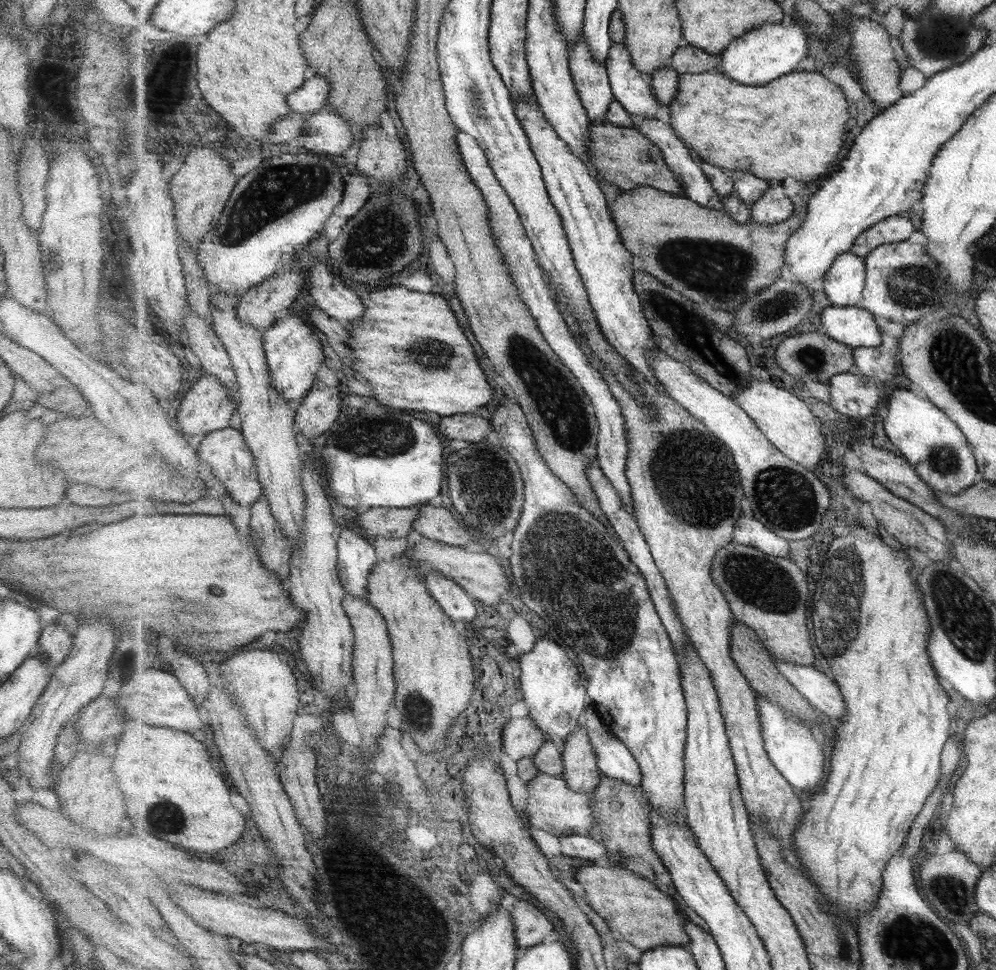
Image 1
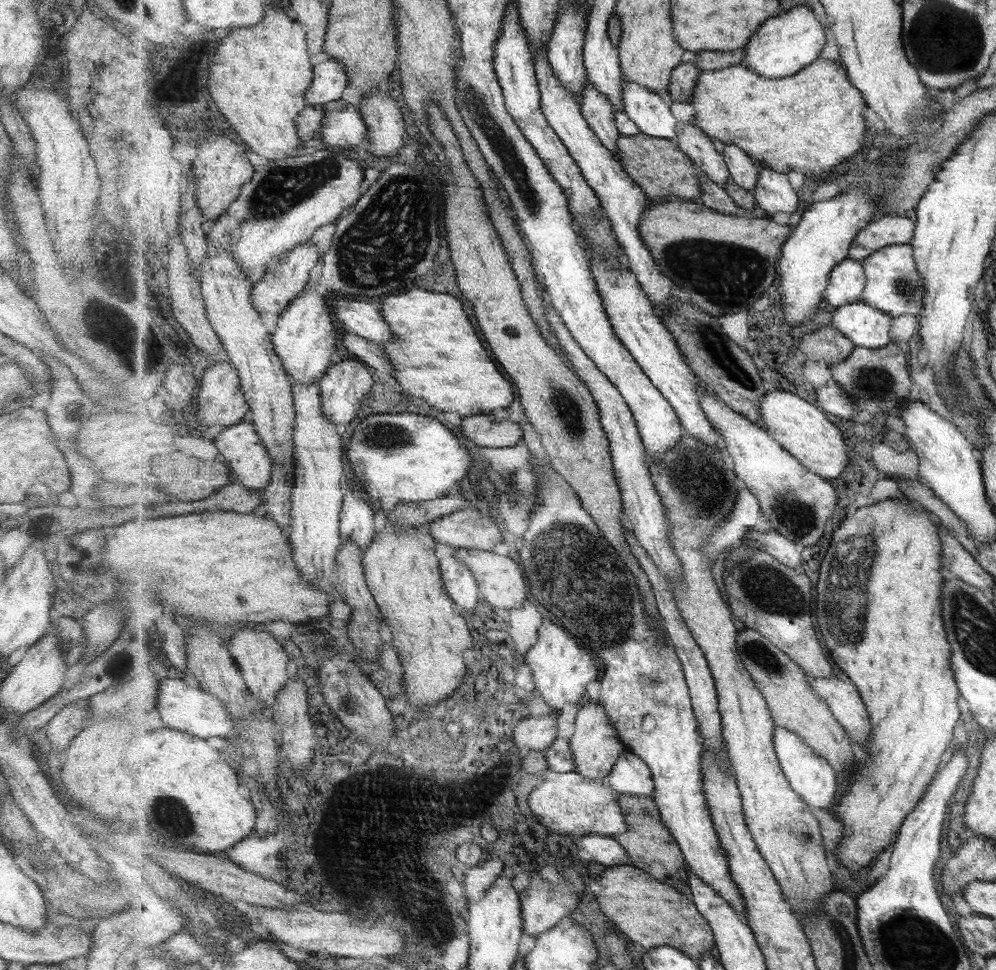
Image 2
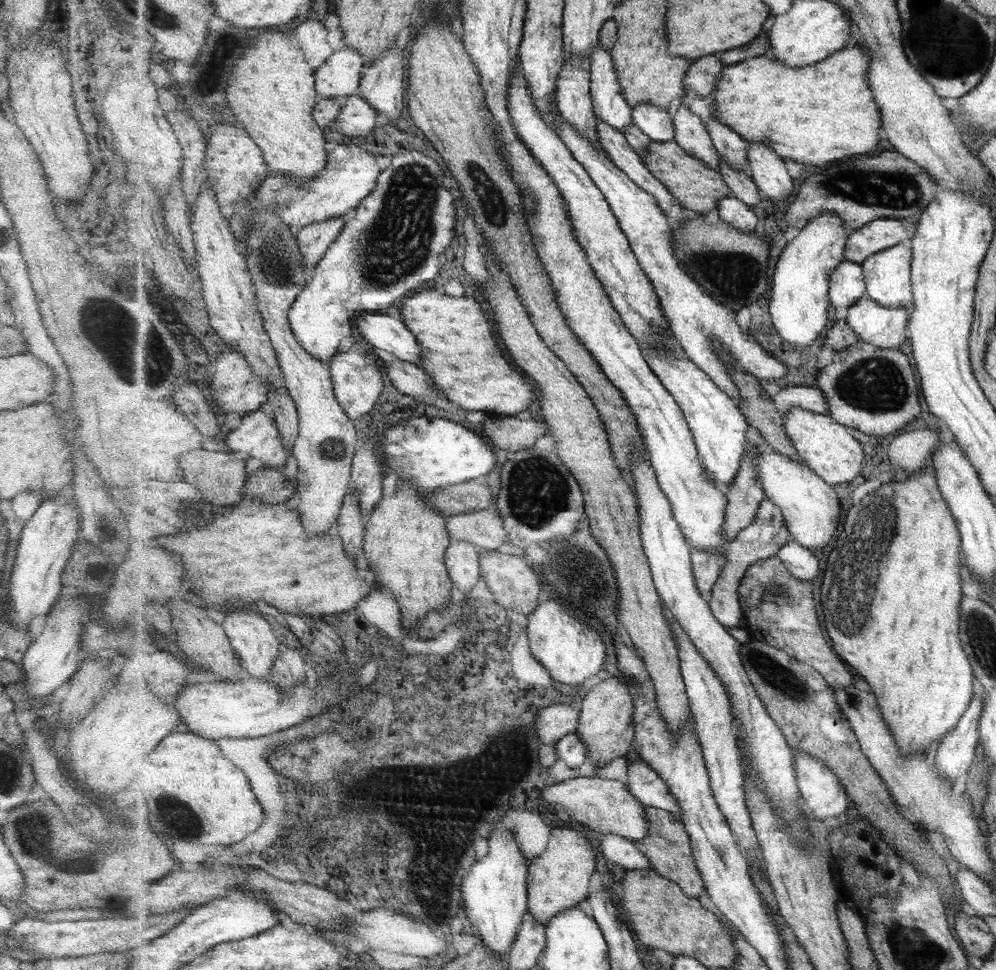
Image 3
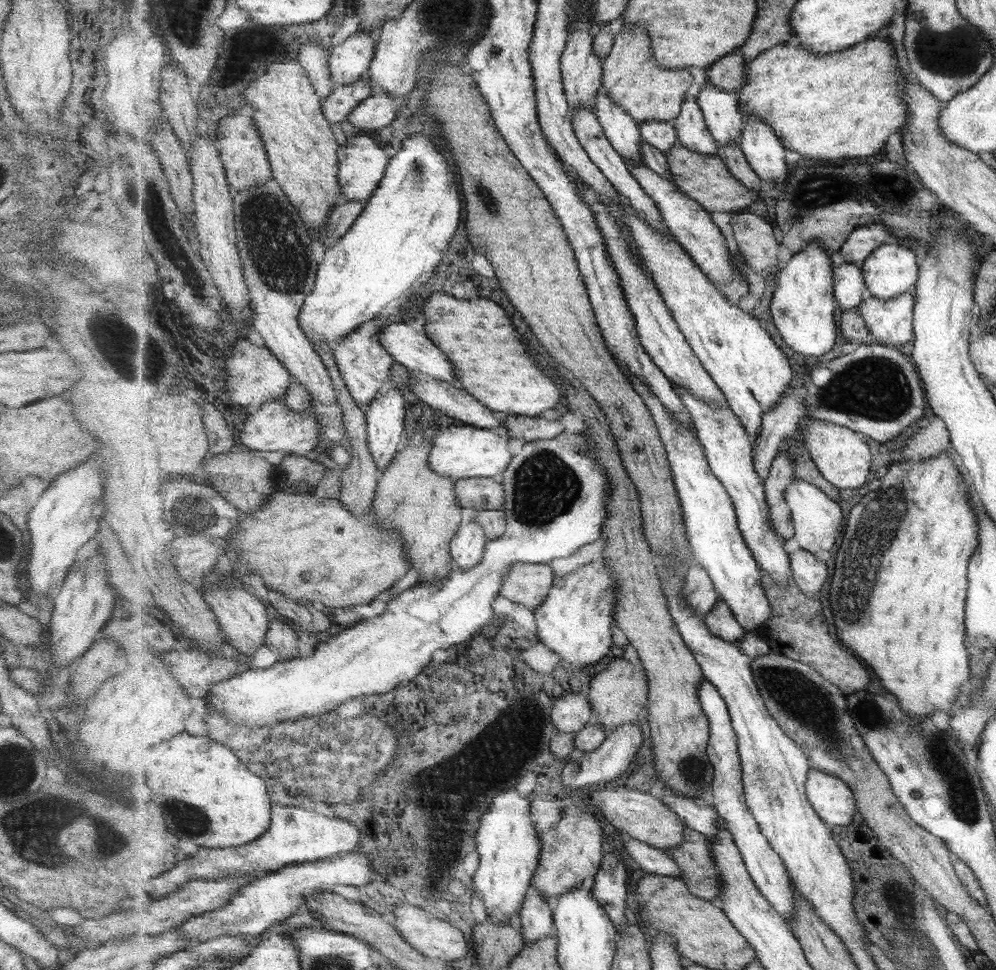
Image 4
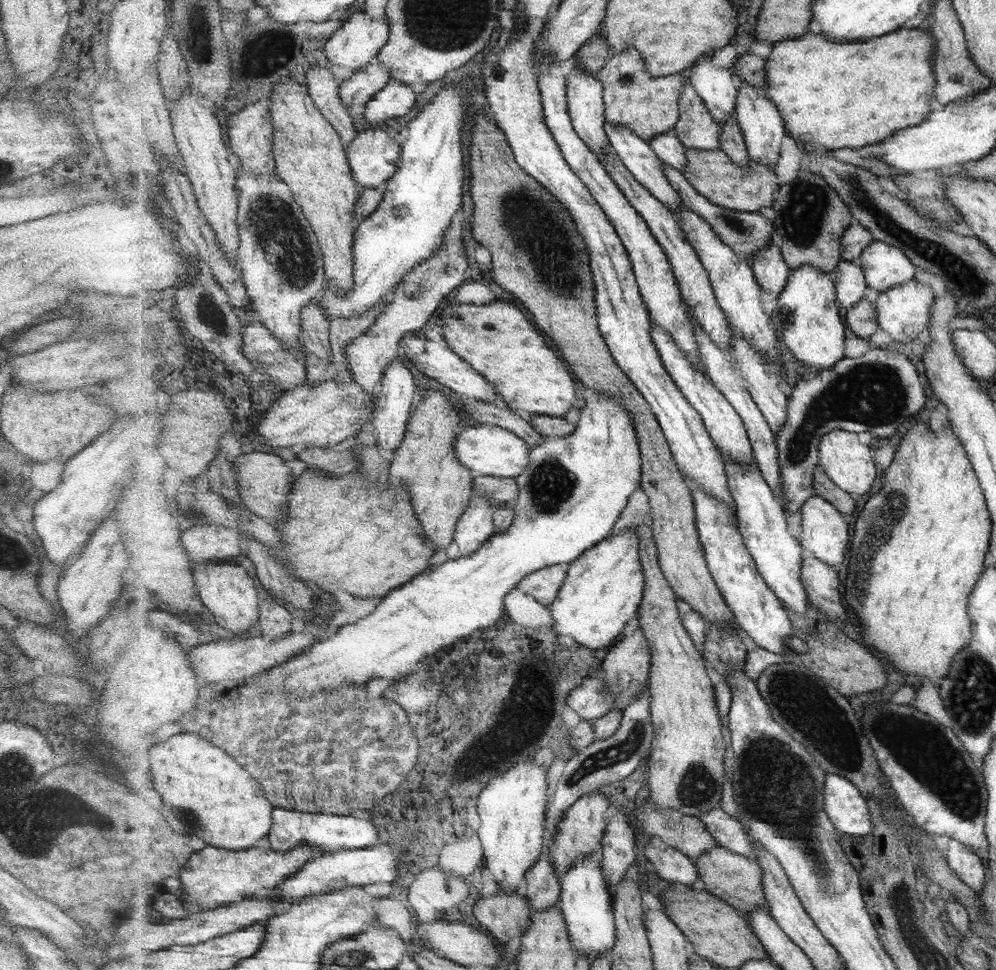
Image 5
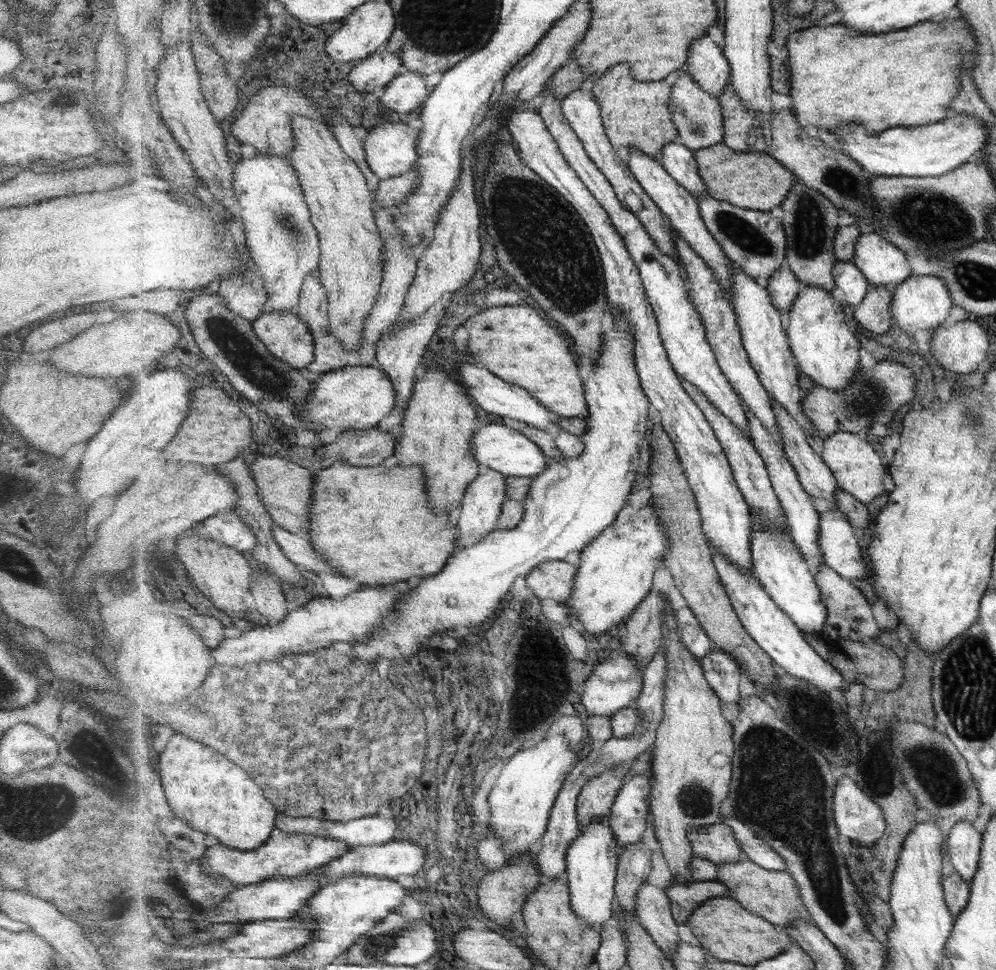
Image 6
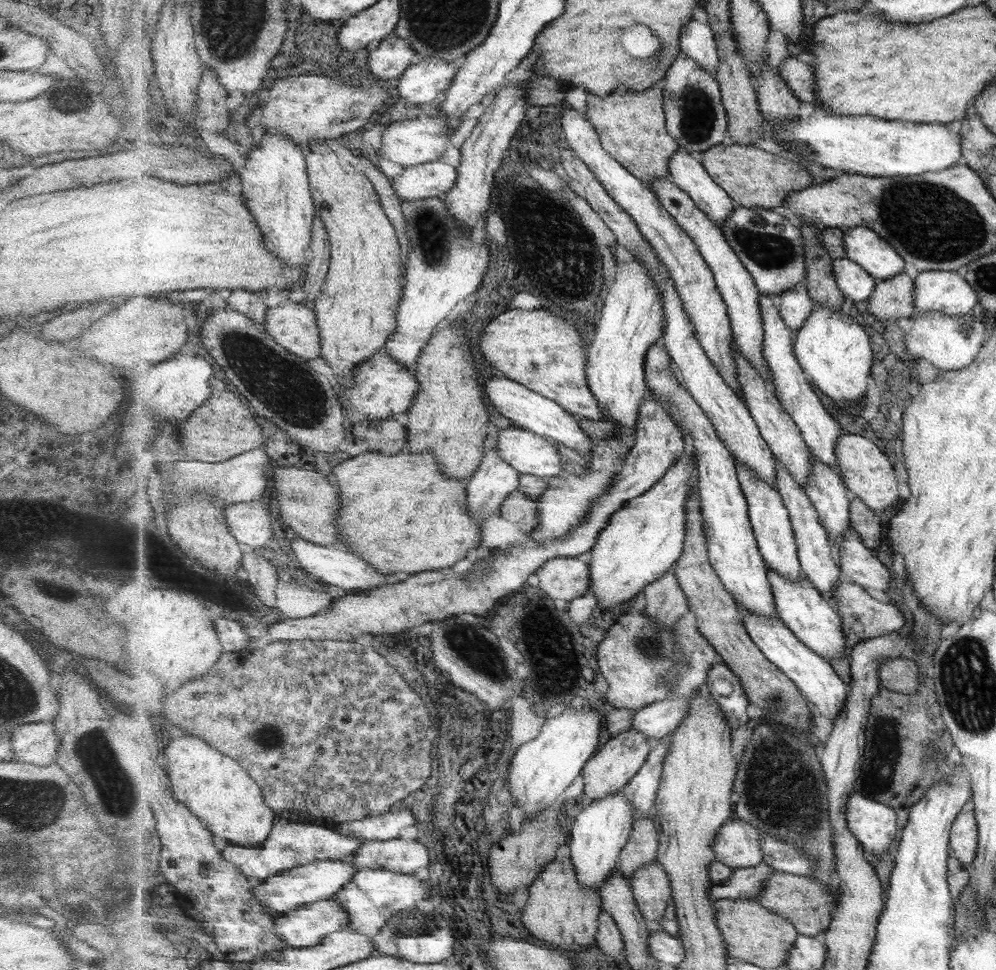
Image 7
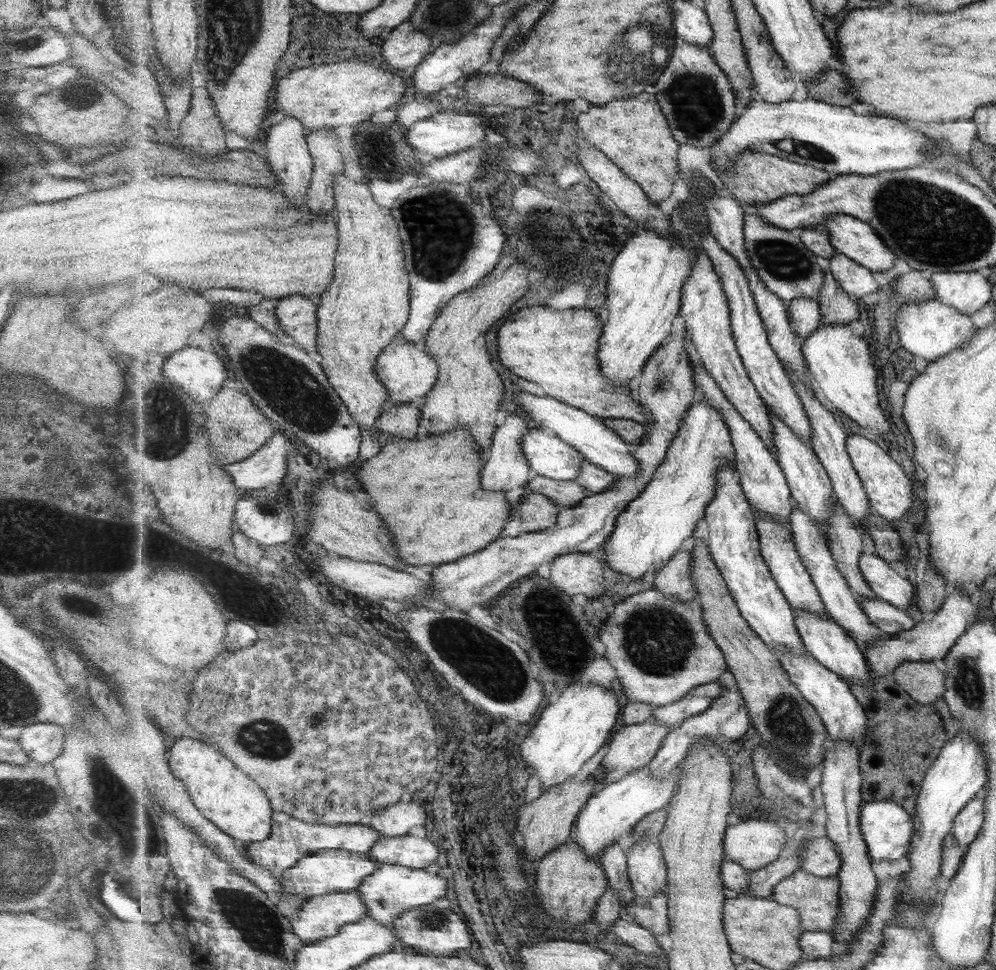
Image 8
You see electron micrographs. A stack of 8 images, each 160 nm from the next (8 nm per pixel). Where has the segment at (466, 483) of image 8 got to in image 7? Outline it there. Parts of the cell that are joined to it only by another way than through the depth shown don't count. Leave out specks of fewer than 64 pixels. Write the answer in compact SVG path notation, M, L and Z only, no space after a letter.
M393 418L387 420L363 420L358 423L354 423L352 429L351 442L365 441L368 443L368 450L362 452L347 462L338 464L334 468L334 475L338 479L338 487L341 495L342 504L340 508L340 517L338 522L340 523L340 534L342 538L348 544L350 552L359 556L365 562L372 564L376 570L380 570L383 574L393 574L394 572L405 572L409 575L425 572L427 570L441 570L444 568L451 568L455 566L459 560L467 558L469 550L477 548L480 545L483 538L483 526L484 520L477 520L468 513L468 491L466 490L465 480L459 480L458 478L449 478L444 471L440 469L439 461L437 461L437 455L433 455L431 452L422 452L419 455L415 455L412 452L407 454L400 454L401 450L405 448L405 444L408 443L408 430L406 426L397 422Z

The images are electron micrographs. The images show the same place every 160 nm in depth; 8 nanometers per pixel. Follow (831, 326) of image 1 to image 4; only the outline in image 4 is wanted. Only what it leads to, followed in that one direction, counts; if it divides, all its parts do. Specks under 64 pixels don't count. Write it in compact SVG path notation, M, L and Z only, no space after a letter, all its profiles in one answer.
M913 292L885 301L870 297L858 308L875 342L898 347L915 338L914 311L917 298Z

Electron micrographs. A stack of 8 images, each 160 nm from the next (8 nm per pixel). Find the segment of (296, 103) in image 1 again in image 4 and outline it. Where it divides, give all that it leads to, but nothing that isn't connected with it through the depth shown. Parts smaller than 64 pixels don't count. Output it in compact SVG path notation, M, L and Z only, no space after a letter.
M372 30L357 31L347 38L343 43L331 48L330 51L330 71L331 78L336 87L353 84L366 76L370 70L371 61L376 56L377 32Z

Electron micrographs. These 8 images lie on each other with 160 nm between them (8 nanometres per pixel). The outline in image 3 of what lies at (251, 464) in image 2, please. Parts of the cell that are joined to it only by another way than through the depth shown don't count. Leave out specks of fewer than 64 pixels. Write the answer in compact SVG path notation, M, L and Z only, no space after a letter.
M264 407L242 417L240 425L229 432L224 442L235 453L243 452L249 454L249 458L263 461L260 468L278 468L293 456L280 436L273 413Z

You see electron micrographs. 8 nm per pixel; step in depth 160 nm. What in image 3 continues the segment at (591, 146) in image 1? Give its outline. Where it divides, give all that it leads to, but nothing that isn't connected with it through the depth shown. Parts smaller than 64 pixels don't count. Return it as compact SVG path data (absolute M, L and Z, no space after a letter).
M651 141L648 151L640 155L649 167L649 171L653 172L653 175L657 176L665 187L669 187L669 191L673 192L675 199L689 210L704 214L713 208L717 209L723 198L735 198L721 172L707 167L707 164L699 158L695 158L688 151L683 150L678 142Z

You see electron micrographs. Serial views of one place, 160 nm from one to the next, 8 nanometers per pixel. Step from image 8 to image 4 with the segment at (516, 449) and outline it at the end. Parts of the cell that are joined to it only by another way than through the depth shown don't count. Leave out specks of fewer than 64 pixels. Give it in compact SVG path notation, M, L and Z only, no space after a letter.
M467 519L453 537L450 550L461 570L472 570L484 559L488 535L480 522Z

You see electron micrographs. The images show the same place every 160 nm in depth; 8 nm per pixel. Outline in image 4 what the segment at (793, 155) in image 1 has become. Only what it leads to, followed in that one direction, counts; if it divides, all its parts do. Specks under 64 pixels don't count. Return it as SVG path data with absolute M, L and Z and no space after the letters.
M889 37L868 39L862 42L860 45L852 46L851 48L833 52L831 54L815 54L812 50L807 50L804 46L800 46L800 43L795 41L784 43L781 46L770 48L762 52L755 60L750 63L747 62L744 57L739 53L731 53L719 61L715 61L710 67L706 67L706 80L711 84L714 84L721 90L729 90L737 92L741 102L742 112L745 114L745 109L751 116L760 118L765 124L773 127L777 136L784 142L784 146L787 150L794 150L799 152L803 157L809 159L823 159L823 160L837 160L839 158L859 158L875 156L879 152L879 148L885 146L887 138L895 132L900 132L903 128L905 121L908 120L908 106L904 103L904 86L909 78L909 72L903 73L899 67L899 60L895 57L895 45Z

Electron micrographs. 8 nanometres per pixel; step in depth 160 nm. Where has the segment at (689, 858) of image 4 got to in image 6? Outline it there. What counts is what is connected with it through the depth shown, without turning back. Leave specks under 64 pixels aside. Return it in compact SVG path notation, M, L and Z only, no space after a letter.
M749 858L737 862L719 863L718 880L728 886L725 897L736 899L753 914L761 915L775 926L788 929L796 922L813 922L812 914L800 895L800 887L790 872L767 870Z

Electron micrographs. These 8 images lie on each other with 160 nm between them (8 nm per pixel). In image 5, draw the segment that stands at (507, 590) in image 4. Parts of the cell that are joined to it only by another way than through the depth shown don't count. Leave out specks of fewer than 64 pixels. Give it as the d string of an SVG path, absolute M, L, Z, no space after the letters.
M559 565L548 566L525 576L516 589L531 595L545 607L551 606L560 593L568 571L565 572Z

